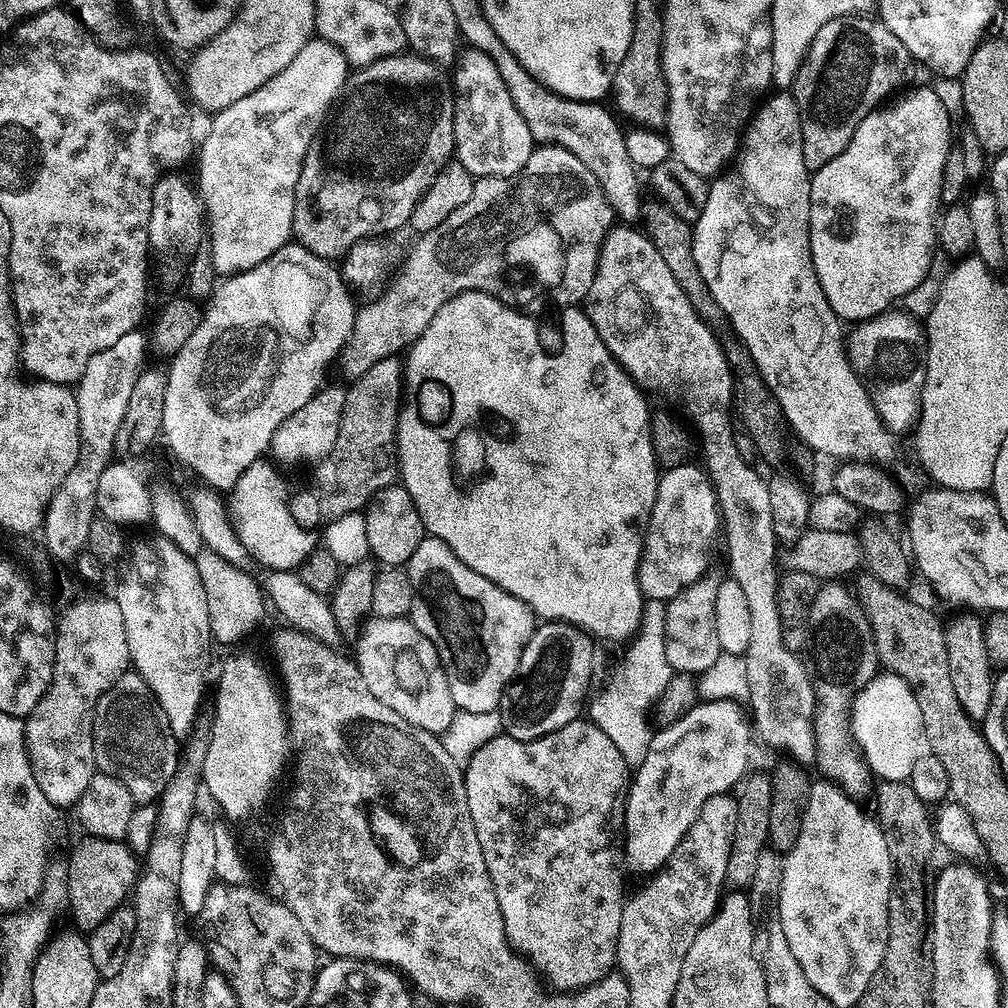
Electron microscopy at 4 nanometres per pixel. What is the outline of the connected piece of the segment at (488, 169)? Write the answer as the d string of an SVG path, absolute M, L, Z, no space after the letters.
M471 46L465 47L465 52L461 51L455 57L454 67L451 69L452 81L450 87L454 93L454 142L456 143L455 159L462 165L466 166L466 170L474 178L481 176L513 176L522 170L522 166L526 166L526 162L530 158L534 141L530 134L530 128L526 126L526 122L522 119L522 114L518 114L518 108L514 106L514 98L510 98L510 90L506 90L506 82L502 82L502 74L498 74L498 66L492 59L482 50Z

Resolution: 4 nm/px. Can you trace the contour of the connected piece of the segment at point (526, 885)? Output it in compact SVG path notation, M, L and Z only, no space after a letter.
M578 718L537 740L495 736L466 762L463 774L470 818L498 894L509 947L561 993L597 984L617 967L618 930L626 899L624 813L630 765L618 754L618 746L591 719Z

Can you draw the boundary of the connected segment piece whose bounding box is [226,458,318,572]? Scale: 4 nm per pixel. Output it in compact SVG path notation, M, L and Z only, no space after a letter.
M268 458L251 464L230 489L232 497L227 497L226 511L242 546L246 546L255 563L257 560L264 570L291 572L299 569L302 561L317 547L318 540L307 527L301 527L294 520L288 506L290 488L284 485L278 471L277 465Z

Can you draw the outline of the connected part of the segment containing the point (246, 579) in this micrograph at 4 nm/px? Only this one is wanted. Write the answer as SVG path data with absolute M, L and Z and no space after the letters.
M202 548L194 558L198 567L198 576L202 581L203 589L206 592L207 613L210 616L210 628L213 639L219 644L232 644L238 641L244 634L248 633L262 618L266 598L263 587L258 580L254 580L247 569L238 568L226 561L226 558L219 557L214 551Z

